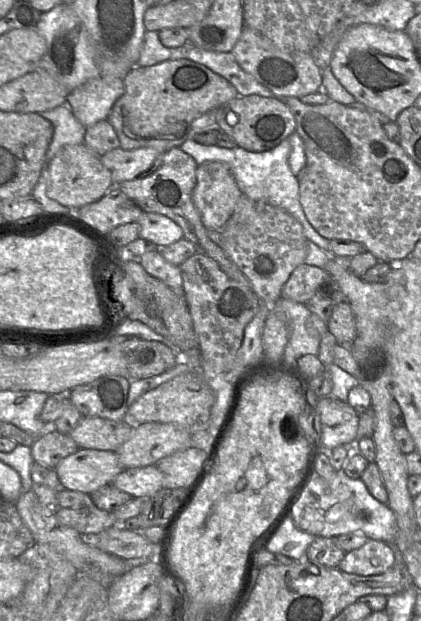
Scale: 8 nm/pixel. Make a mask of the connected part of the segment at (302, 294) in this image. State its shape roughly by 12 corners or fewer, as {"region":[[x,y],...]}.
{"region":[[303,263],[283,285],[281,297],[305,303],[330,276]]}

